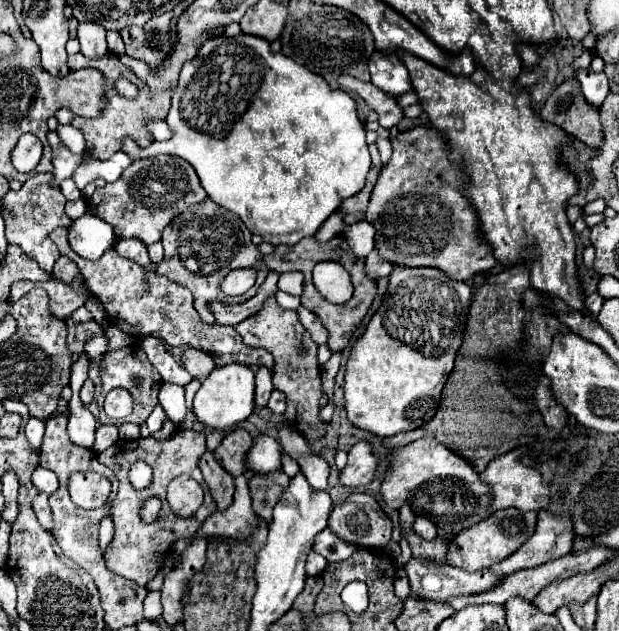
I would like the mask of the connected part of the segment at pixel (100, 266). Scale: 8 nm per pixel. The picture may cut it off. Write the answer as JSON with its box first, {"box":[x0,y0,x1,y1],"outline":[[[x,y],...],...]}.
{"box":[50,228,274,370],"outline":[[[56,228],[50,234],[50,238],[58,246],[60,254],[78,266],[80,274],[86,278],[88,290],[96,298],[104,300],[102,306],[106,310],[106,320],[110,324],[116,324],[122,332],[132,334],[136,338],[156,336],[170,346],[190,344],[198,350],[204,350],[212,358],[216,358],[216,366],[226,366],[226,364],[238,362],[244,366],[266,366],[272,370],[272,366],[274,366],[272,354],[268,354],[266,350],[256,350],[256,348],[246,346],[242,342],[240,334],[232,326],[220,326],[220,324],[208,326],[206,322],[200,322],[196,316],[193,296],[190,296],[190,292],[184,290],[182,286],[176,286],[168,278],[158,276],[154,272],[146,274],[140,264],[136,264],[128,258],[120,258],[120,254],[116,254],[114,248],[106,250],[106,254],[100,260],[94,260],[94,262],[84,260],[78,254],[74,254],[72,248],[68,248],[66,234],[68,234],[66,228]]]}

